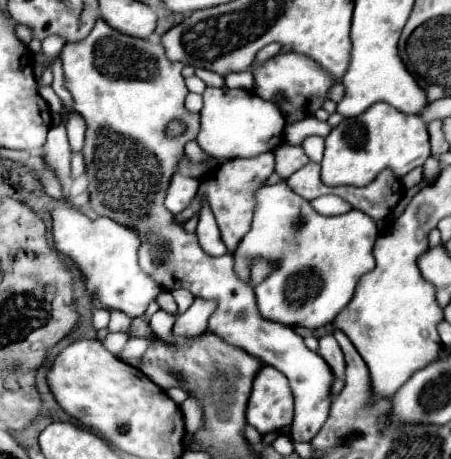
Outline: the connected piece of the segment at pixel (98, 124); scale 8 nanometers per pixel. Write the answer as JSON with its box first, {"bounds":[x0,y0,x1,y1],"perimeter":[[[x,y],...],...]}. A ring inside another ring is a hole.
{"bounds":[59,16,333,442],"perimeter":[[[101,16],[97,18],[97,24],[93,26],[91,34],[89,34],[87,38],[83,38],[81,42],[65,44],[63,50],[61,50],[61,54],[59,54],[59,58],[61,58],[63,70],[65,70],[65,86],[67,86],[67,90],[71,92],[71,96],[73,96],[73,100],[75,100],[75,110],[87,120],[87,134],[85,134],[83,156],[85,156],[87,178],[89,178],[89,190],[91,190],[91,208],[93,208],[95,212],[103,214],[103,216],[109,216],[109,218],[113,218],[113,220],[121,220],[121,224],[133,224],[133,228],[141,230],[141,240],[143,240],[143,244],[141,244],[141,248],[139,248],[139,264],[141,264],[141,268],[143,268],[145,272],[149,272],[149,276],[153,276],[153,280],[157,280],[165,290],[187,288],[193,296],[199,296],[199,294],[201,294],[201,298],[209,298],[209,296],[211,296],[211,298],[217,298],[219,306],[217,306],[217,312],[215,312],[215,314],[211,316],[211,320],[209,320],[209,330],[211,330],[213,334],[217,334],[219,338],[223,338],[225,342],[229,342],[229,344],[233,344],[233,346],[245,350],[247,354],[255,356],[255,358],[261,360],[263,364],[269,364],[269,366],[277,368],[279,372],[283,372],[283,374],[287,376],[287,380],[289,380],[289,384],[291,384],[293,398],[295,398],[295,416],[293,416],[293,424],[291,424],[291,436],[293,436],[295,442],[309,442],[309,440],[319,432],[321,424],[323,424],[323,422],[327,420],[327,416],[329,416],[329,404],[331,404],[331,400],[329,400],[329,390],[331,390],[331,384],[333,384],[331,368],[327,366],[327,362],[325,362],[317,352],[311,352],[311,350],[303,344],[303,338],[301,338],[293,328],[289,328],[289,326],[285,326],[285,324],[277,324],[277,322],[265,320],[265,318],[259,314],[259,310],[257,310],[257,300],[255,300],[255,292],[253,292],[253,286],[257,286],[257,280],[251,276],[251,282],[241,282],[241,278],[235,274],[233,256],[230,253],[221,256],[221,258],[211,258],[209,254],[205,254],[205,252],[201,250],[201,246],[199,246],[199,242],[197,242],[197,236],[195,236],[195,234],[187,234],[187,232],[183,230],[183,226],[179,226],[179,224],[173,222],[173,214],[171,214],[171,212],[165,212],[163,198],[165,198],[165,192],[167,192],[167,188],[169,188],[169,180],[171,180],[173,172],[177,170],[177,162],[183,158],[183,146],[185,146],[189,140],[193,140],[193,138],[197,136],[197,132],[199,132],[199,116],[197,116],[197,114],[189,114],[189,112],[183,108],[185,96],[189,94],[189,90],[187,90],[187,86],[185,86],[185,80],[183,80],[183,76],[181,76],[183,64],[181,64],[181,62],[171,62],[171,60],[167,60],[167,56],[165,56],[161,44],[153,44],[153,42],[149,42],[149,40],[131,38],[131,36],[127,36],[127,34],[121,34],[119,30],[111,28]],[[173,120],[179,120],[179,122],[185,126],[185,132],[183,132],[181,136],[175,136],[175,138],[167,136],[167,132],[165,132],[165,130],[167,130],[167,124],[173,122]]]}

